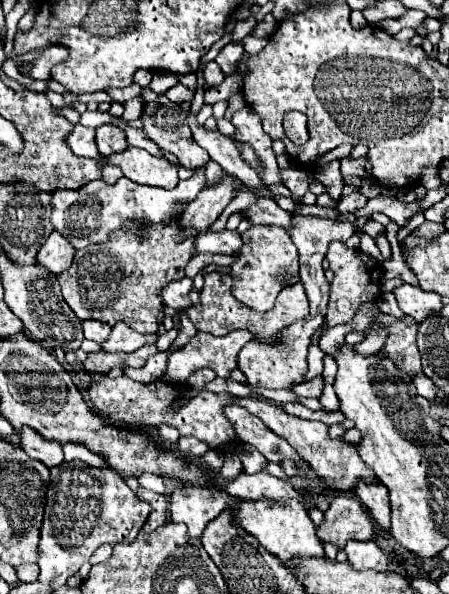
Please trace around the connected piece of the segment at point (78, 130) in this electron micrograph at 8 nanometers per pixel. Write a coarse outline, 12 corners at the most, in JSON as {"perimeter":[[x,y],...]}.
{"perimeter":[[76,123],[66,143],[78,157],[102,159],[94,129]]}

